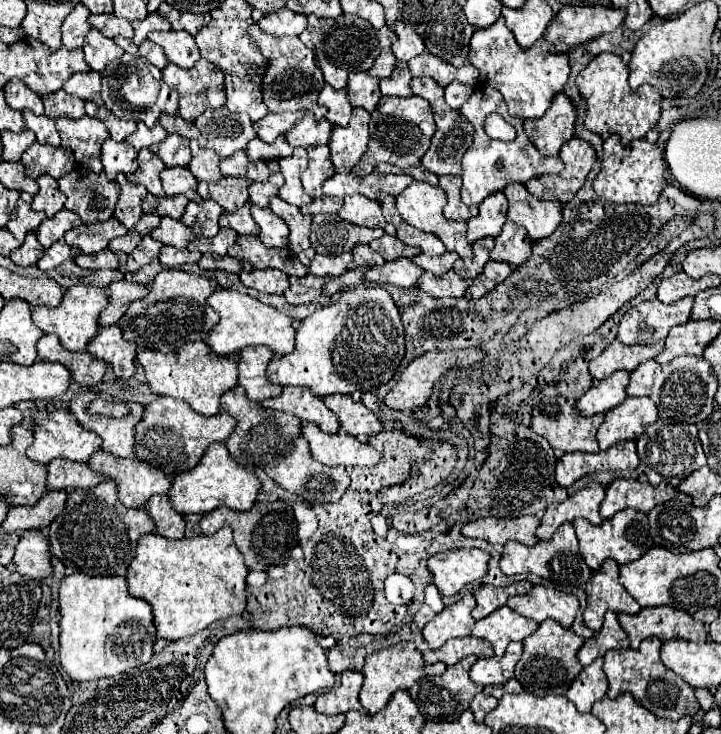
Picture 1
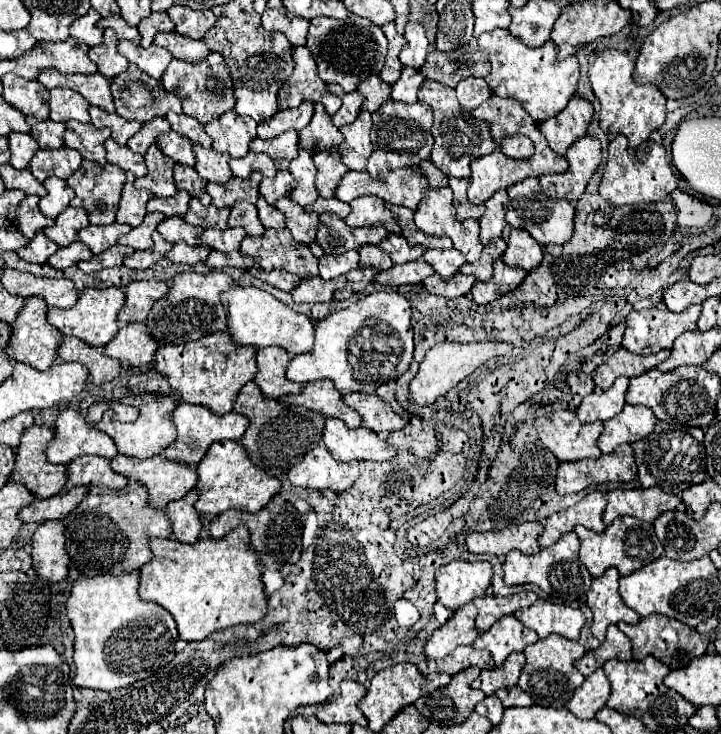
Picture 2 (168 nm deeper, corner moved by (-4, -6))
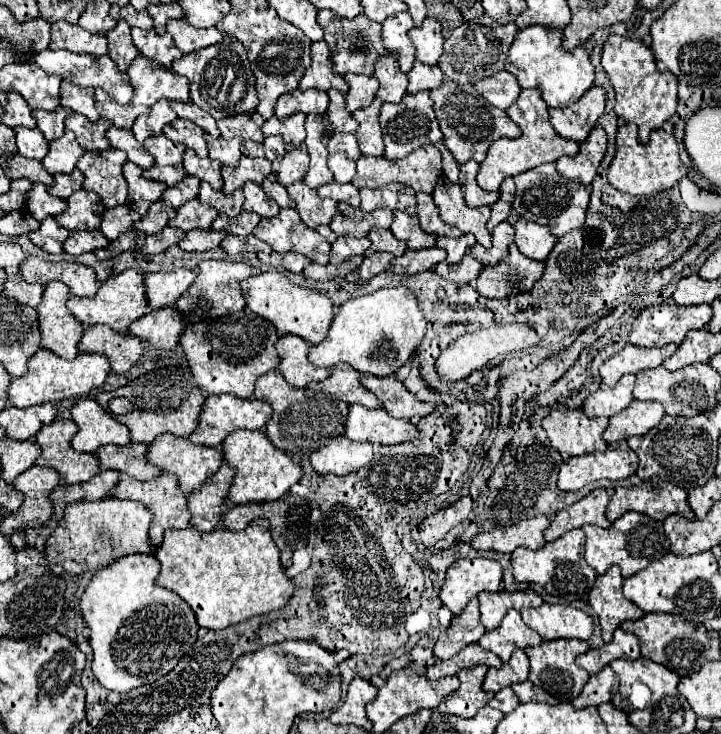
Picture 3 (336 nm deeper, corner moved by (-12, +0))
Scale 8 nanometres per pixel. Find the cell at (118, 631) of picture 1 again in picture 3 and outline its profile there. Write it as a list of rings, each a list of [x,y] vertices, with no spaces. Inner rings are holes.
[[[130,554],[112,562],[110,566],[96,572],[86,592],[80,598],[82,616],[90,628],[90,646],[94,650],[92,672],[98,682],[114,692],[128,692],[132,688],[152,684],[166,676],[178,660],[194,646],[198,640],[198,622],[192,608],[174,592],[160,588],[156,576],[160,574],[160,562],[152,554]]]

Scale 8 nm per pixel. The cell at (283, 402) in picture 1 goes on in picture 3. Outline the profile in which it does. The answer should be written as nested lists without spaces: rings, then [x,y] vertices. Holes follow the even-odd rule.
[[[338,364],[332,368],[332,374],[326,380],[310,384],[310,388],[328,392],[328,394],[336,396],[338,400],[344,400],[346,404],[362,404],[366,408],[380,406],[376,394],[372,394],[370,390],[364,390],[364,386],[360,386],[360,378],[362,378],[362,374],[358,370],[352,370],[352,366]]]

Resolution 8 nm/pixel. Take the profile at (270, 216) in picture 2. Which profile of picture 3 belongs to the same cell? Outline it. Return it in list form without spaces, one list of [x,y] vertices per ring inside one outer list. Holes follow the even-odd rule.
[[[272,172],[272,174],[262,182],[262,190],[264,190],[272,200],[276,200],[280,208],[288,208],[288,206],[290,206],[288,192],[286,192],[286,188],[278,182],[278,178],[276,178],[274,172]]]

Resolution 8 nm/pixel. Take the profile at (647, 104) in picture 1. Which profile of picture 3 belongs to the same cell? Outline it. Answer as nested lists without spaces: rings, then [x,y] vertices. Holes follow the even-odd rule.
[[[610,34],[604,42],[602,68],[610,76],[610,82],[616,90],[614,110],[618,118],[622,118],[624,122],[636,124],[640,142],[647,143],[650,132],[660,128],[670,116],[676,114],[676,104],[678,104],[676,76],[670,70],[664,70],[664,72],[656,70],[654,54],[644,42],[616,36],[616,34]]]

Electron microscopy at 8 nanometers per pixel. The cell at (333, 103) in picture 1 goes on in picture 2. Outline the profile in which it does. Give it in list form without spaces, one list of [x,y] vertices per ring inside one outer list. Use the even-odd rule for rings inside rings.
[[[330,84],[328,90],[342,100],[342,108],[332,116],[332,124],[334,124],[336,128],[342,128],[344,124],[352,124],[352,120],[356,120],[360,108],[362,108],[362,100],[364,100],[364,98],[360,96],[360,92],[356,92],[356,90],[354,90],[354,92],[344,92],[344,90],[342,90],[340,86],[336,86],[336,84]]]

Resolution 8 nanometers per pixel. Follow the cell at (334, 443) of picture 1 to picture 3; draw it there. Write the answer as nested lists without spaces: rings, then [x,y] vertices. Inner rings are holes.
[[[358,404],[350,406],[344,434],[354,442],[372,444],[400,444],[402,440],[414,440],[420,436],[412,422],[392,418],[384,408],[368,410]]]

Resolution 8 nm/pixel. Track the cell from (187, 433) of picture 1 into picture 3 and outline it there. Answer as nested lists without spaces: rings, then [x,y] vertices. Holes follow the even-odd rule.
[[[218,394],[218,396],[208,396],[206,404],[204,404],[204,410],[202,410],[202,416],[200,416],[200,424],[198,424],[198,430],[190,436],[192,442],[196,444],[206,444],[206,446],[214,446],[218,448],[224,438],[238,430],[238,428],[246,428],[246,430],[260,430],[266,426],[266,422],[270,420],[272,416],[272,408],[268,402],[262,402],[262,400],[240,400],[232,394]]]

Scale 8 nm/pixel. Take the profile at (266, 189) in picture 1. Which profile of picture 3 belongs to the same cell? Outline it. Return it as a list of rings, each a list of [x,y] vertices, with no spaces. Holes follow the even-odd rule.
[[[302,146],[288,148],[280,162],[274,162],[274,172],[284,186],[290,186],[296,180],[302,180],[308,172],[308,152]]]

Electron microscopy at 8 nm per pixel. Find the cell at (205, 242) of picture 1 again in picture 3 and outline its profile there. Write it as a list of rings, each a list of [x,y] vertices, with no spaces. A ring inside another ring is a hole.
[[[242,210],[236,218],[228,218],[226,214],[218,214],[218,218],[212,222],[212,230],[226,230],[228,234],[238,234],[238,236],[248,236],[256,228],[256,224],[262,218],[258,214]]]

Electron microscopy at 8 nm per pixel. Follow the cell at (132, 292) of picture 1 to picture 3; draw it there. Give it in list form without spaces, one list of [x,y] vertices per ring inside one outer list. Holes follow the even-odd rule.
[[[174,270],[174,272],[152,272],[146,274],[146,292],[148,306],[152,310],[172,306],[184,290],[196,280],[194,270]]]

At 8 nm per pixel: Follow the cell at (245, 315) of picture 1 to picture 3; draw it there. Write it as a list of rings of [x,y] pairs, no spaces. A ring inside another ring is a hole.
[[[270,270],[256,276],[250,276],[242,282],[246,304],[252,312],[270,320],[280,334],[296,334],[308,340],[310,344],[320,344],[334,320],[334,304],[326,292],[314,288],[302,288],[290,282],[282,272]]]

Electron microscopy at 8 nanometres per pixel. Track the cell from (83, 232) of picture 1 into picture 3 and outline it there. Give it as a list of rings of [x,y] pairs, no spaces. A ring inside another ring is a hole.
[[[126,204],[114,206],[114,208],[108,208],[108,210],[104,212],[100,230],[102,230],[104,236],[112,242],[112,240],[116,240],[124,230],[130,230],[132,224],[134,224],[138,218],[140,218],[140,214],[136,214],[134,210],[130,210]]]

